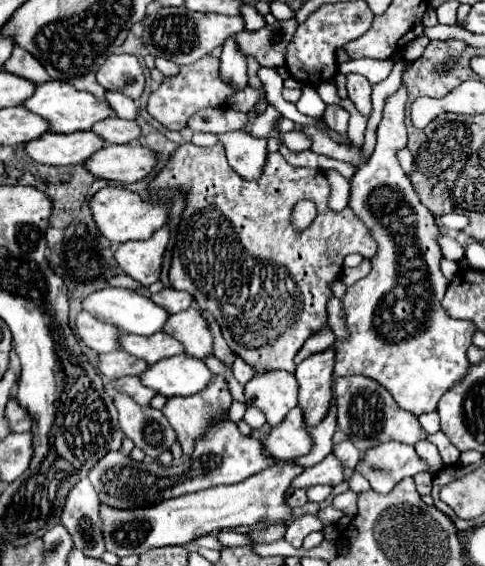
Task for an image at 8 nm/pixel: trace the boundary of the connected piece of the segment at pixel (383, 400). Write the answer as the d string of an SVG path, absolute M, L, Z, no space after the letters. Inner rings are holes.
M337 377L335 379L335 395L337 395L337 409L339 409L339 415L337 415L339 429L347 435L347 439L351 439L351 443L361 453L365 453L367 449L373 449L381 443L387 443L387 441L399 441L399 443L415 445L417 441L427 439L433 445L437 445L445 465L455 465L459 461L457 447L453 447L441 431L435 435L425 433L421 429L421 423L417 421L417 417L409 411L403 411L393 401L393 397L375 381L371 381L367 377Z

